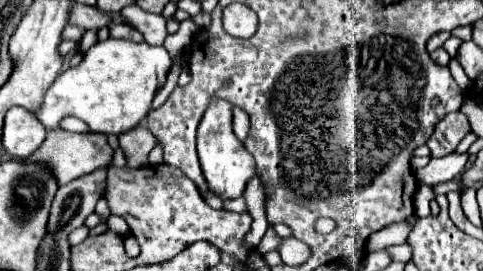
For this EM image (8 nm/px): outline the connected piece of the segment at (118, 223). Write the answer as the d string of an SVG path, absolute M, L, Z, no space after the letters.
M110 216L108 218L108 228L122 234L122 236L128 234L128 224L126 224L126 220L122 216Z

